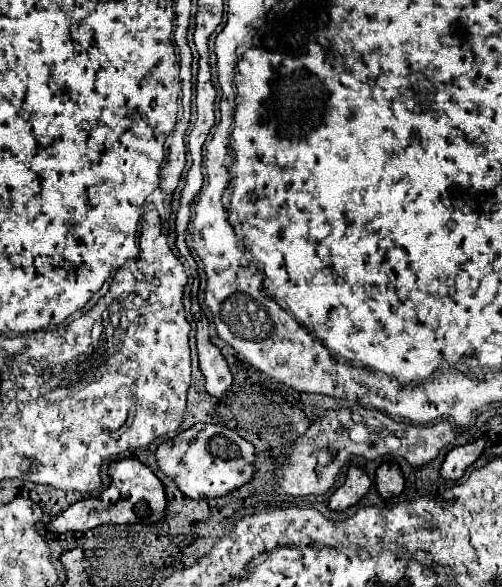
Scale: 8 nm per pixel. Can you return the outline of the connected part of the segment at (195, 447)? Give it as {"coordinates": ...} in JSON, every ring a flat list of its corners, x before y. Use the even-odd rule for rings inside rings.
{"coordinates":[[194,424,158,446,156,452,160,470,170,476,184,496,192,500,226,496,254,478,256,452,254,446,226,426]]}

